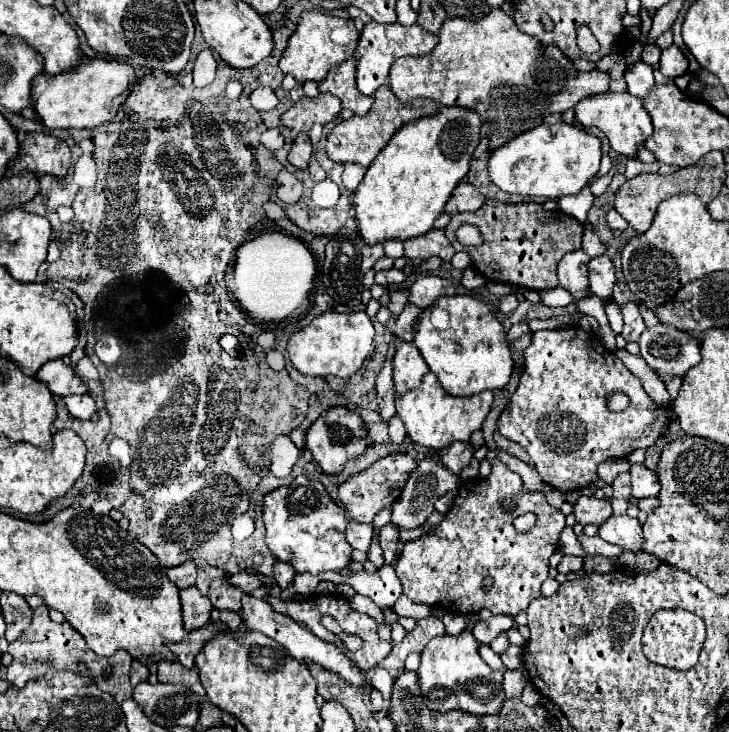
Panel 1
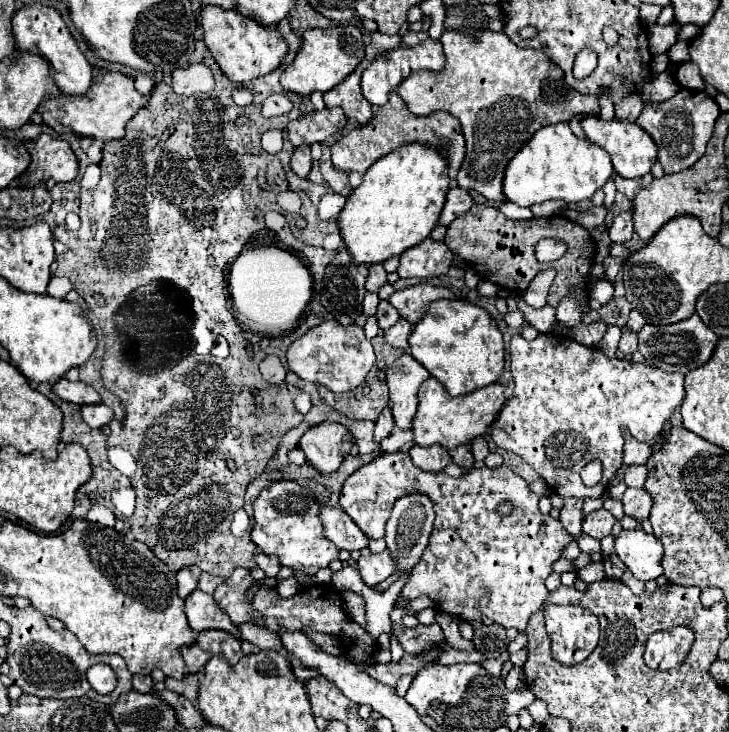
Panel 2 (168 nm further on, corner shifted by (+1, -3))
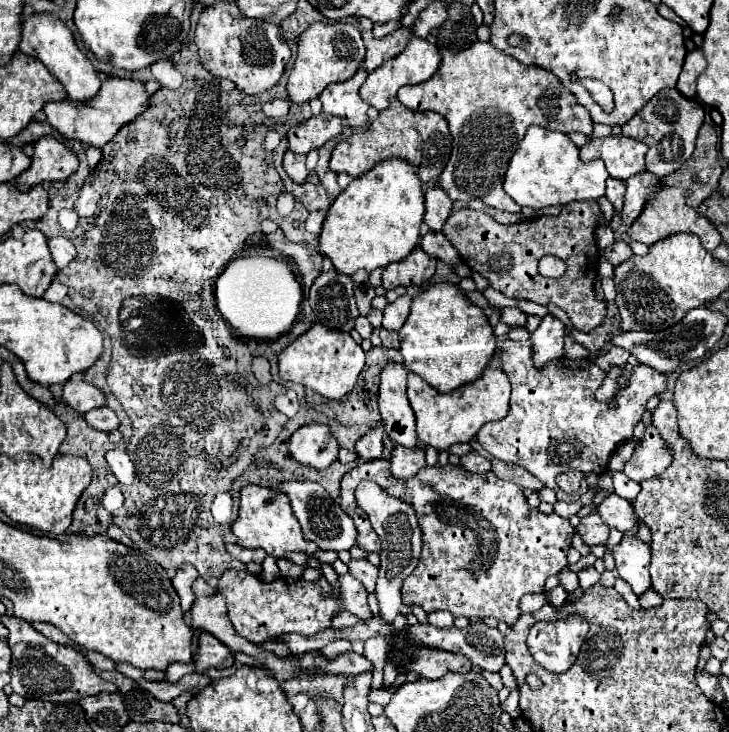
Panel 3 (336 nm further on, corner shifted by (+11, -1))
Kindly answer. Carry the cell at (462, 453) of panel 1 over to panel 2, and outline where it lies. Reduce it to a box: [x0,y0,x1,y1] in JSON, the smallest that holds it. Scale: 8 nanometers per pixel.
[408,444,452,472]

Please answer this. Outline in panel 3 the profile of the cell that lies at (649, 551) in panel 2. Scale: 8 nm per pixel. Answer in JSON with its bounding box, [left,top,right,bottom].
[612,536,650,596]

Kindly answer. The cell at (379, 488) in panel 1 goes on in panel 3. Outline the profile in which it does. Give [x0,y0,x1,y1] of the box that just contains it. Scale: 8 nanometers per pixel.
[340,458,576,626]

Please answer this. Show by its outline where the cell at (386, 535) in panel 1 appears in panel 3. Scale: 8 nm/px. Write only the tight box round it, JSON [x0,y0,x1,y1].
[348,560,378,592]

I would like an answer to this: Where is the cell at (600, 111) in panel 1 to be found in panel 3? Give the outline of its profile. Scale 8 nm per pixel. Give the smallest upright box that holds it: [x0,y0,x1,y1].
[580,136,648,180]

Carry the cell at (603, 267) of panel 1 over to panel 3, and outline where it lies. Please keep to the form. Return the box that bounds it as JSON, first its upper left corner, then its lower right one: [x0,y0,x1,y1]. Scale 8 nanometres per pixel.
[602,240,632,266]

